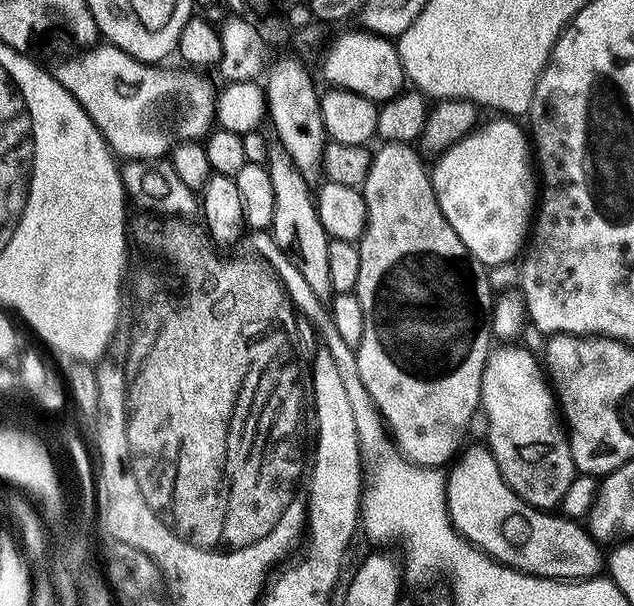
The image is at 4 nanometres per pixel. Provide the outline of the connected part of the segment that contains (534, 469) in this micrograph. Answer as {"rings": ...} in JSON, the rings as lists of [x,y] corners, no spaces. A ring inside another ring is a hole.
{"rings":[[[516,346],[493,347],[492,351],[488,353],[487,362],[484,363],[482,386],[480,387],[480,403],[482,405],[482,416],[484,412],[485,418],[488,419],[488,440],[486,439],[486,446],[491,450],[492,457],[498,462],[498,470],[502,474],[504,481],[506,481],[523,500],[531,504],[534,508],[552,510],[559,505],[560,499],[566,494],[566,490],[570,490],[570,482],[578,473],[572,461],[572,451],[568,445],[568,433],[565,425],[562,423],[561,417],[558,415],[558,401],[553,389],[550,387],[549,381],[546,379],[546,372],[542,367],[541,361],[523,346],[517,346],[517,348],[512,347]]]}

